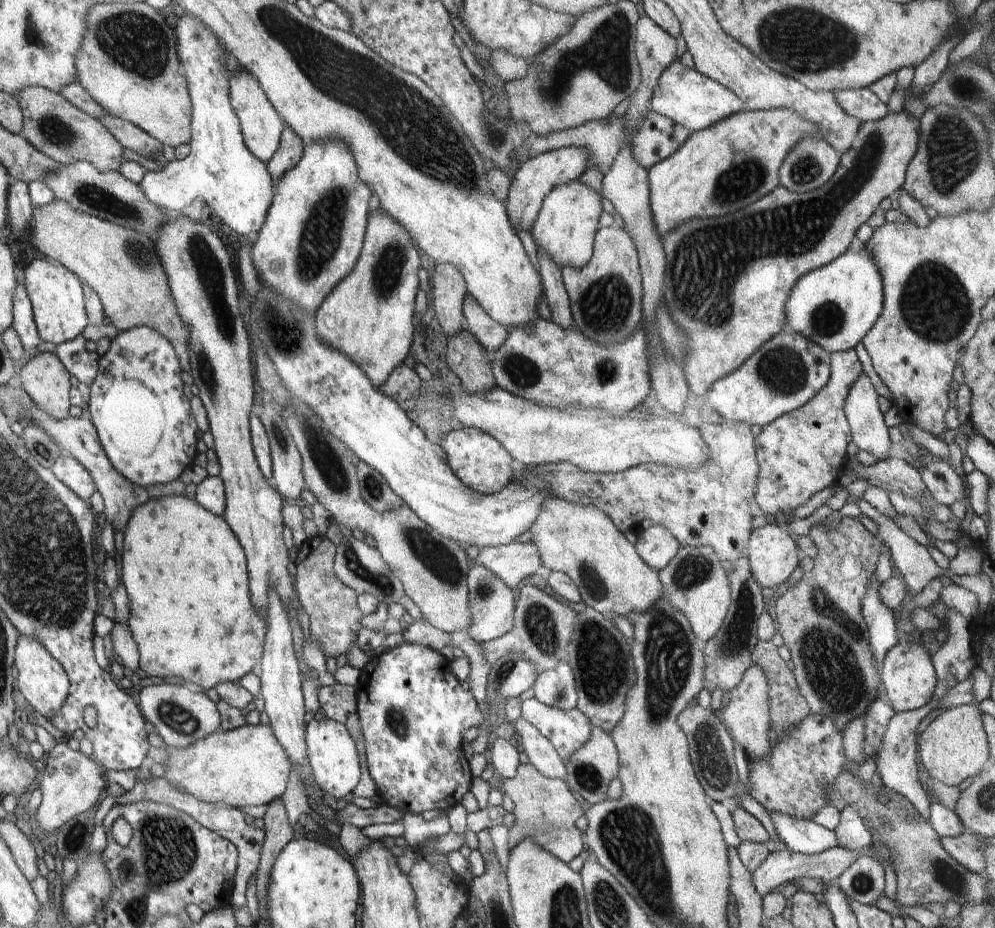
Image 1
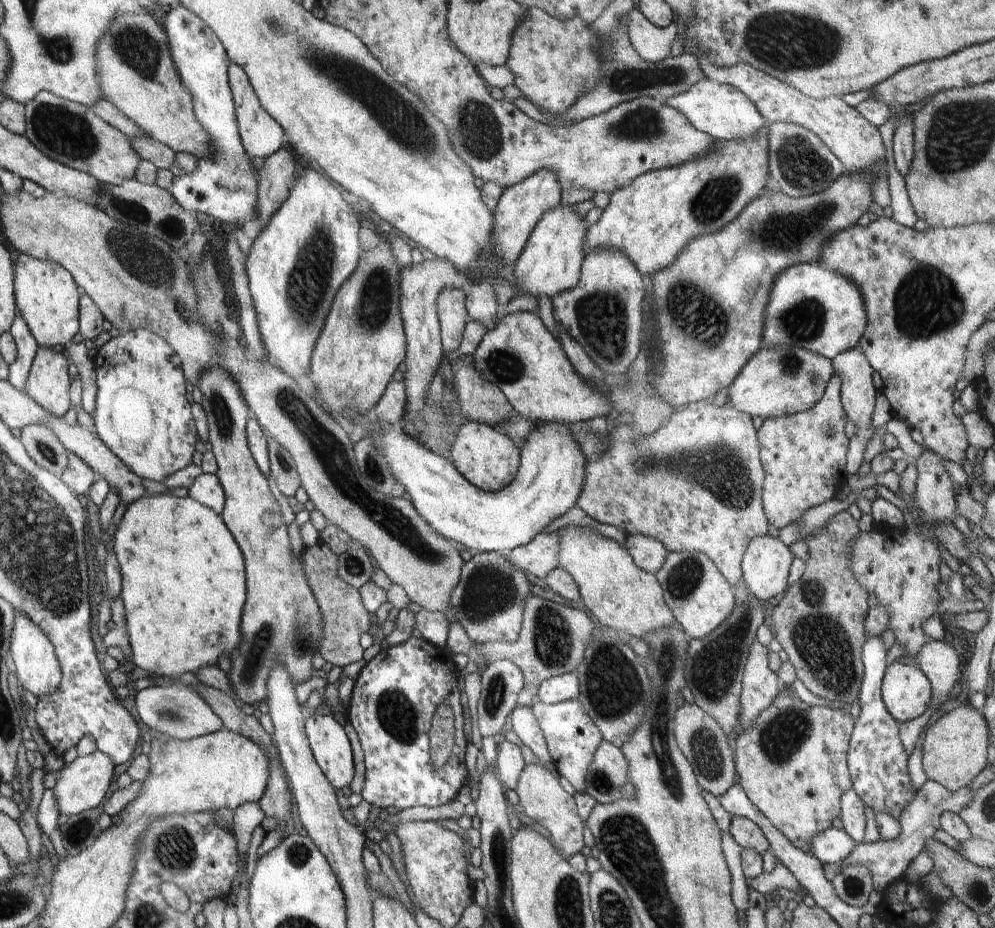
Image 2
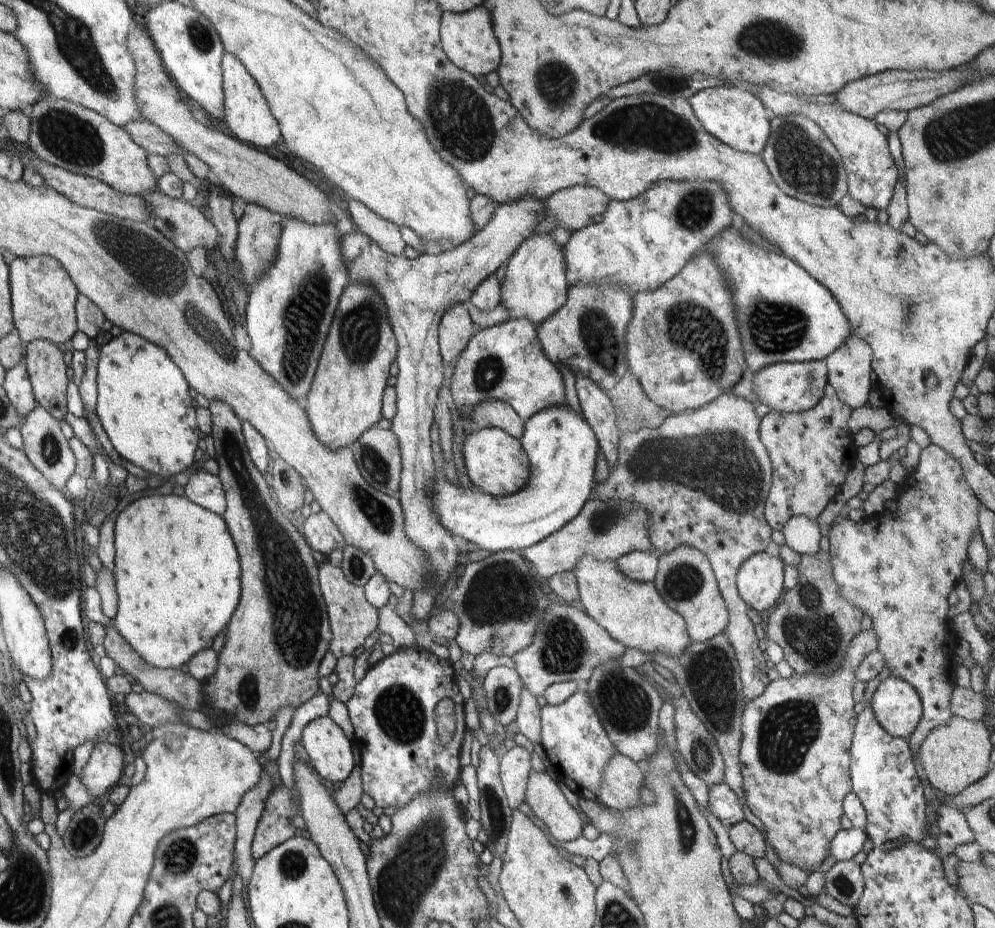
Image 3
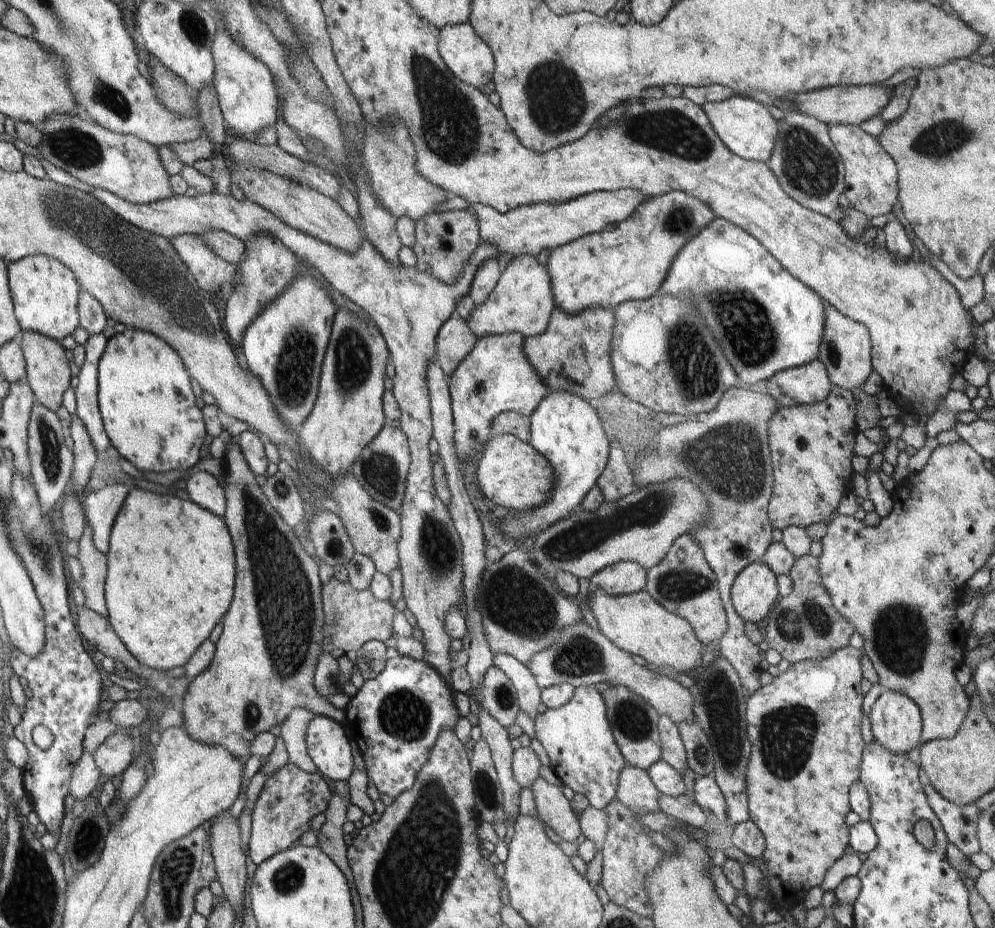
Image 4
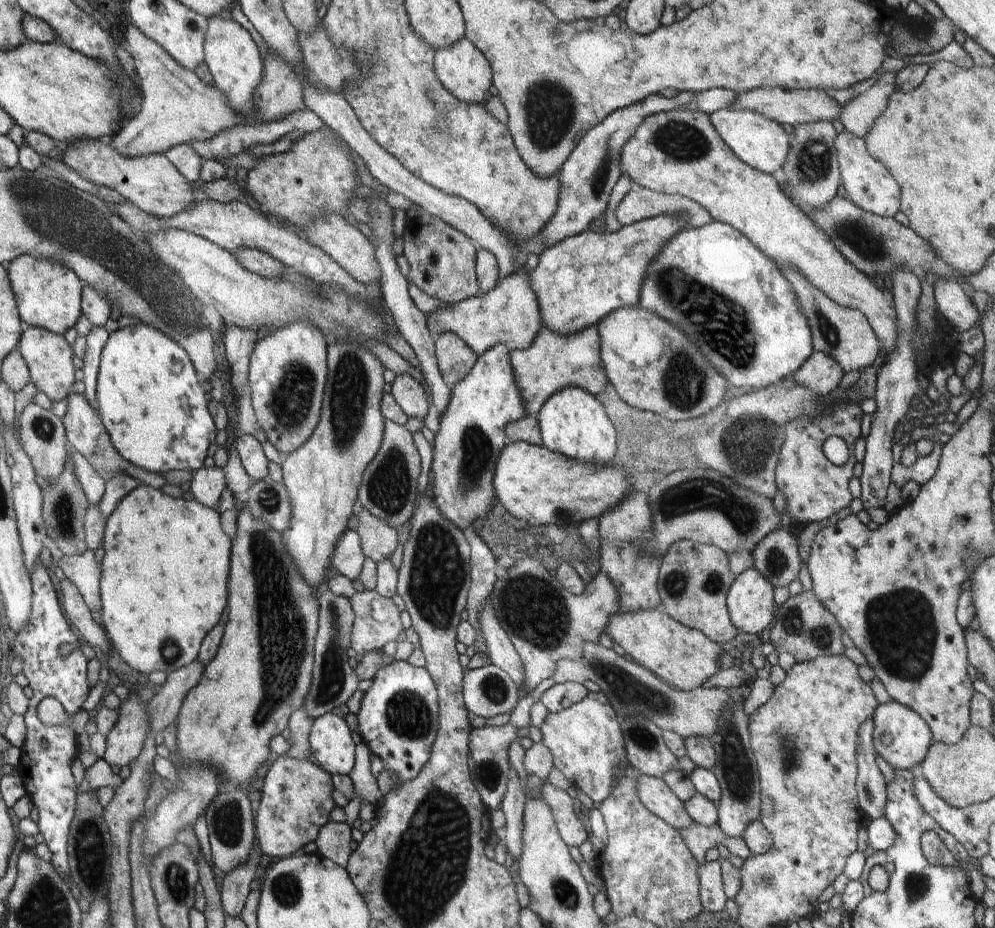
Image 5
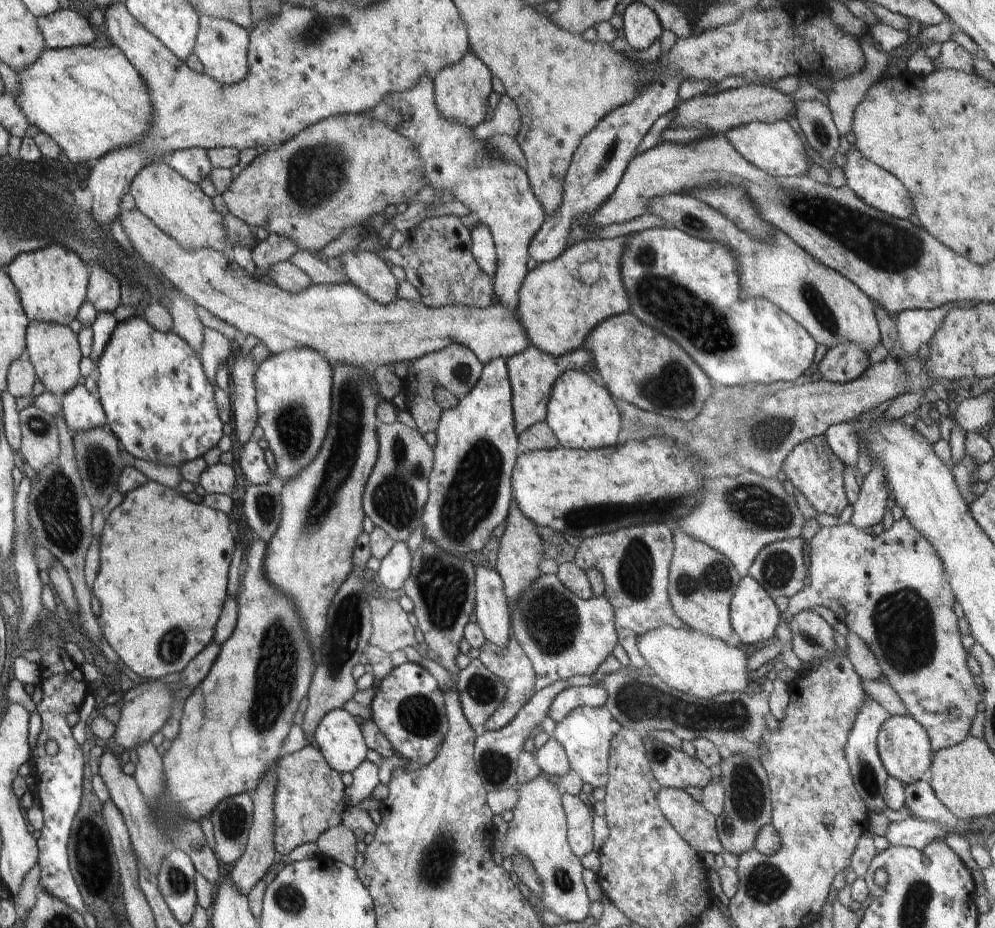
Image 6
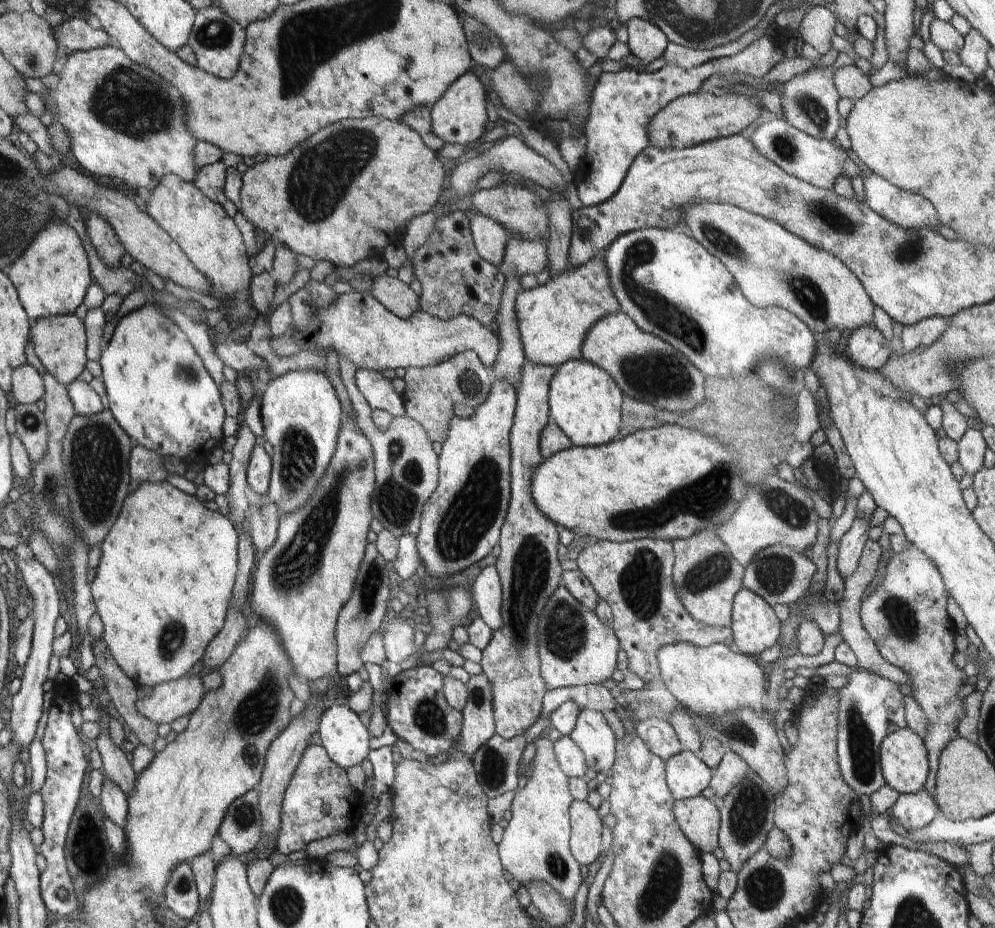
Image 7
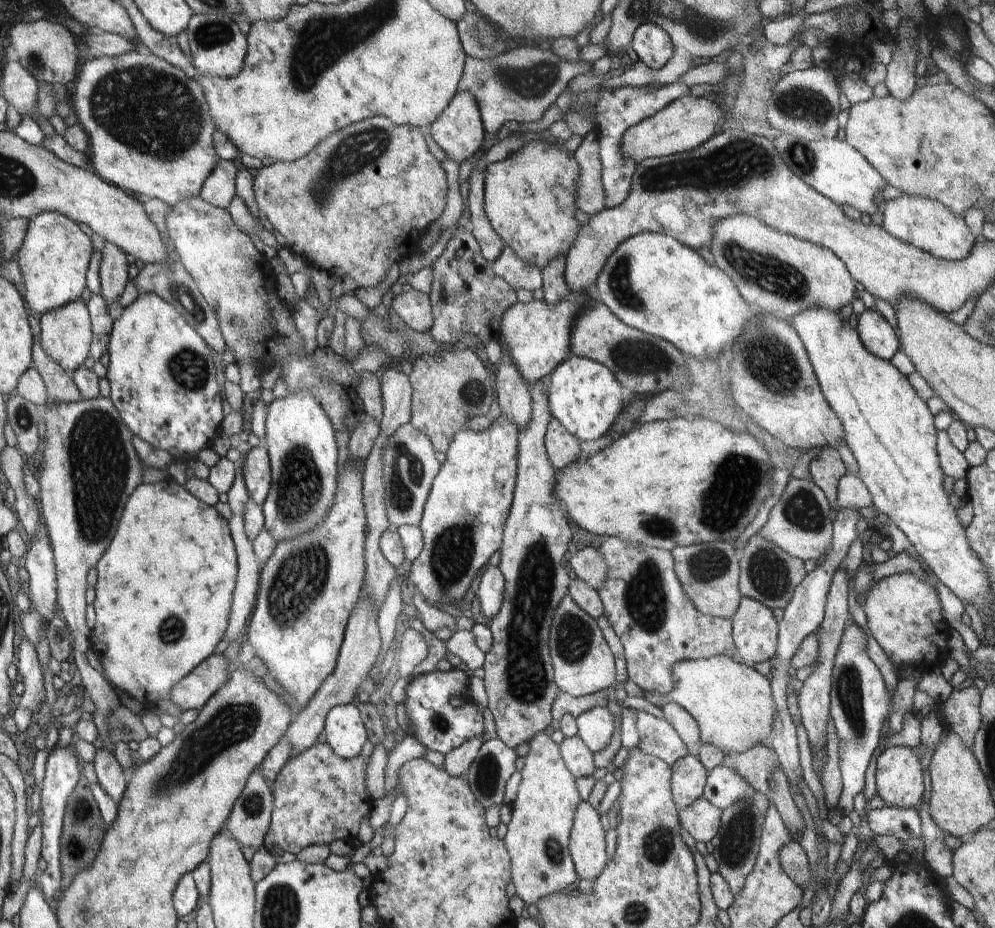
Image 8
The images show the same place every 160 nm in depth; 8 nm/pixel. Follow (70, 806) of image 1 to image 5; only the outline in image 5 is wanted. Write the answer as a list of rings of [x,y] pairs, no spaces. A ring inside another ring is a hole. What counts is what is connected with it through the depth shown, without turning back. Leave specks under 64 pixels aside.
[[[137,692],[121,702],[114,728],[105,736],[107,747],[103,759],[112,767],[126,766],[134,762],[142,752],[149,733],[149,716],[146,704],[140,701]]]

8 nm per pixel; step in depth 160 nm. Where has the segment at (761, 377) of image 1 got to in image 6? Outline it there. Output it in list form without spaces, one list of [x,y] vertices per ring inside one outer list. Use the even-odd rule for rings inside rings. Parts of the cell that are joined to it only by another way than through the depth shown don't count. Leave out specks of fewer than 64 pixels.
[[[852,342],[830,347],[816,361],[822,381],[844,384],[857,380],[868,366],[869,354]]]

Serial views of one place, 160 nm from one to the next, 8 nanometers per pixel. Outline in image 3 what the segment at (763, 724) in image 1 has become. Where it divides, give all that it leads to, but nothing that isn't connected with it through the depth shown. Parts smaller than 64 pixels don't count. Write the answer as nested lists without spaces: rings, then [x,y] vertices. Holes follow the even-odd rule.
[[[730,392],[717,396],[714,400],[712,400],[712,402],[710,402],[710,404],[696,409],[695,411],[678,413],[669,416],[658,428],[649,429],[648,427],[644,427],[638,429],[634,433],[630,432],[630,430],[621,429],[619,443],[617,446],[618,458],[616,466],[609,472],[609,477],[606,482],[600,485],[594,484],[593,495],[594,498],[598,498],[600,501],[624,499],[628,502],[637,502],[639,505],[642,505],[651,516],[649,524],[649,537],[651,538],[653,547],[655,548],[657,554],[670,552],[680,545],[688,545],[697,548],[700,550],[700,552],[703,552],[708,557],[717,580],[720,594],[725,600],[729,612],[729,621],[725,632],[727,633],[728,642],[731,643],[732,648],[734,649],[740,669],[742,693],[744,693],[744,696],[748,701],[759,697],[760,694],[765,691],[765,686],[768,686],[768,683],[770,682],[770,678],[768,677],[769,668],[766,667],[769,658],[766,658],[766,655],[764,655],[764,650],[762,650],[760,647],[760,641],[756,637],[756,632],[754,631],[754,624],[748,617],[748,605],[742,600],[742,598],[740,598],[736,582],[738,569],[743,565],[743,562],[747,558],[750,558],[756,553],[768,552],[773,546],[772,540],[770,538],[772,534],[772,528],[765,519],[765,500],[768,496],[769,490],[771,489],[773,470],[768,451],[760,440],[760,423],[761,420],[755,413],[753,403],[744,399],[743,397],[735,395],[733,392]]]

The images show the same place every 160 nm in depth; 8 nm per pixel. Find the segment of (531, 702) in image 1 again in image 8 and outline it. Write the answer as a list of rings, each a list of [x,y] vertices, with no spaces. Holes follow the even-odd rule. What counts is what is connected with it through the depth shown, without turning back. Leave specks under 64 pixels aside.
[[[595,707],[576,718],[577,735],[592,753],[606,748],[614,734],[614,718],[607,708]]]

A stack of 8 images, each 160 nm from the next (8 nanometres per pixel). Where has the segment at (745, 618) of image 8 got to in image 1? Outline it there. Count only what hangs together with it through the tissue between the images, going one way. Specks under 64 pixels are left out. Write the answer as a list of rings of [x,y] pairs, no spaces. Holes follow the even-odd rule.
[[[767,524],[751,532],[746,557],[756,582],[762,588],[774,588],[786,582],[799,564],[798,548],[792,534]]]

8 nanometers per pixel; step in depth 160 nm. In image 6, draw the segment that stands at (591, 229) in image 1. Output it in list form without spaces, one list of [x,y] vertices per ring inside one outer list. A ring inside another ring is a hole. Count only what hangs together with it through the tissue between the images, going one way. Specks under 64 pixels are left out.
[[[121,210],[120,224],[144,262],[154,266],[195,306],[202,306],[242,333],[260,339],[273,354],[304,346],[316,350],[330,365],[346,362],[374,374],[378,366],[411,362],[453,343],[472,350],[482,365],[498,356],[506,359],[520,354],[529,346],[518,312],[508,310],[497,300],[488,308],[463,305],[431,308],[399,297],[390,304],[379,304],[350,281],[310,284],[306,290],[294,294],[260,282],[227,252],[212,248],[184,250],[180,242],[167,236],[140,210]]]

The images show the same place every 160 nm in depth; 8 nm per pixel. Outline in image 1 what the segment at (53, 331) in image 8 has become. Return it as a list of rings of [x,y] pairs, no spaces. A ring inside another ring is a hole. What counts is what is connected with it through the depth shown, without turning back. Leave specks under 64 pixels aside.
[[[41,352],[28,362],[19,364],[18,373],[21,376],[22,388],[42,410],[58,420],[69,417],[71,406],[69,390],[72,387],[70,383],[71,374],[65,369],[55,353]]]

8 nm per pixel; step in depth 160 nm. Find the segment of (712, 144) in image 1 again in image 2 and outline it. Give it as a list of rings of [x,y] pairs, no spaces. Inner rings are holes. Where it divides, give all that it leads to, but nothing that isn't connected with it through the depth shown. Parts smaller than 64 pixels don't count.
[[[757,136],[745,141],[715,141],[713,150],[703,157],[671,169],[658,169],[636,177],[628,186],[614,191],[599,220],[593,225],[589,224],[584,235],[583,253],[586,256],[595,249],[615,249],[625,254],[642,276],[651,276],[672,266],[692,239],[724,228],[744,207],[761,196],[764,188],[772,185],[768,145],[768,140],[760,140]]]

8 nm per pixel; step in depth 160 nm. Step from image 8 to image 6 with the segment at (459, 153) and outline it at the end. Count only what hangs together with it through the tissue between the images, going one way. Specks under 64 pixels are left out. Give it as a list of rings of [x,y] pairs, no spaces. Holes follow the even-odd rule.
[[[466,52],[464,58],[452,66],[442,68],[433,80],[438,112],[466,128],[474,128],[486,121],[488,96],[492,93],[492,74],[490,70],[472,52]]]

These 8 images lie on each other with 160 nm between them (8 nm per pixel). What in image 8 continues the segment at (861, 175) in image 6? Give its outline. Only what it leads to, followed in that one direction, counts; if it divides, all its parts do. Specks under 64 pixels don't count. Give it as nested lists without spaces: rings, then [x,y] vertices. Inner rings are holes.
[[[903,195],[891,200],[882,200],[879,206],[879,222],[894,238],[912,244],[924,252],[945,260],[964,260],[978,238],[970,232],[970,224],[954,216],[940,202],[923,197]]]

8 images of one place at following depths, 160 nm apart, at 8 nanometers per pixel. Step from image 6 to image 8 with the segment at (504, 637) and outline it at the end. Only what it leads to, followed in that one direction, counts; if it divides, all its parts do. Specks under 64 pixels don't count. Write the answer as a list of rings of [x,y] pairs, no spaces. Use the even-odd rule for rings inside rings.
[[[490,566],[484,570],[478,589],[475,590],[475,595],[480,602],[482,612],[489,620],[500,612],[504,586],[505,580],[498,567]]]

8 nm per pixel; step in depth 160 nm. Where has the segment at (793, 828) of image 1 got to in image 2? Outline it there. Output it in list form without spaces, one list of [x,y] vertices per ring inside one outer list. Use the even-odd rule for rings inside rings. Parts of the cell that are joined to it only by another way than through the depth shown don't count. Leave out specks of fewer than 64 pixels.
[[[832,826],[812,839],[811,852],[822,864],[836,865],[847,859],[857,844],[844,829]]]

